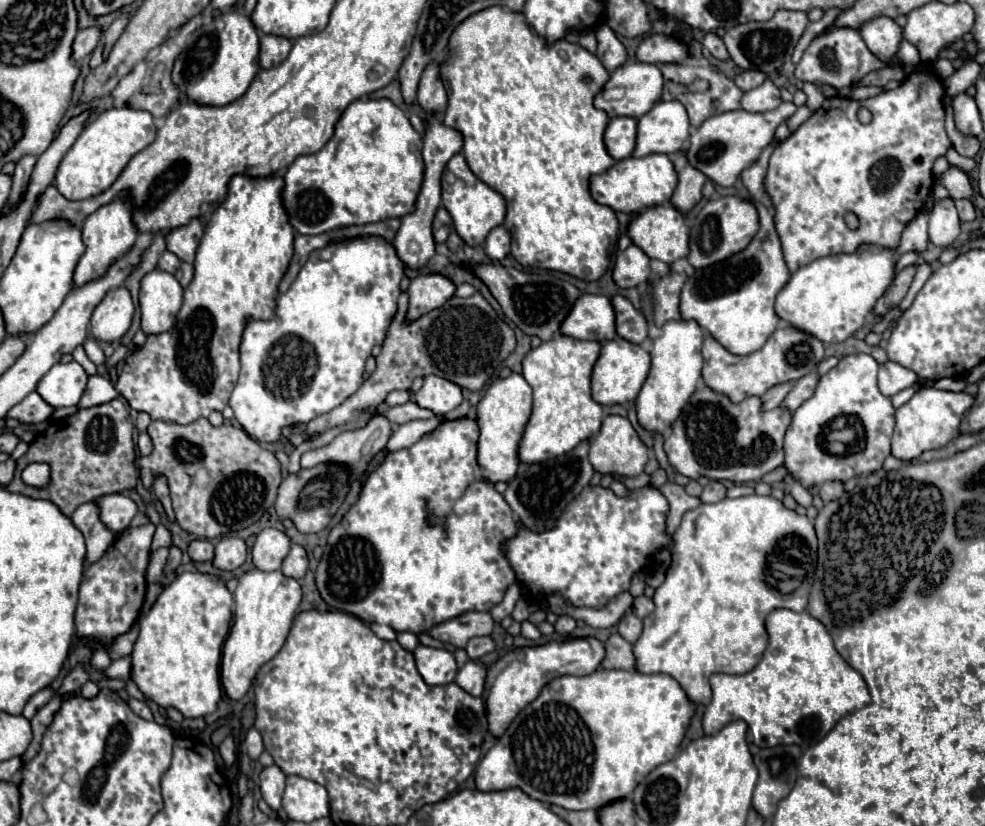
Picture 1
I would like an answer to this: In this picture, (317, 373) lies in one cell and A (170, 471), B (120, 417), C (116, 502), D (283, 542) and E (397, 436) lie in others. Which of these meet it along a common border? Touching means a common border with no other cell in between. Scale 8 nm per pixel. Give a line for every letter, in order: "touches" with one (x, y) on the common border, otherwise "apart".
A: touches (250, 435)
B: apart
C: apart
D: apart
E: apart

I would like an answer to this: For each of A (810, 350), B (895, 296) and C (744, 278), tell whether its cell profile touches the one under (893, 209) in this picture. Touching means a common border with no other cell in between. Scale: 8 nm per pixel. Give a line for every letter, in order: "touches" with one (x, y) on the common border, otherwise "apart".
A: apart
B: apart
C: touches (779, 241)

